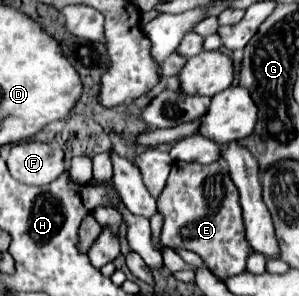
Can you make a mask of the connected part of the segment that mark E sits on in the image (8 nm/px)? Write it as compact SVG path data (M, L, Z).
M172 164L172 172L158 198L158 210L164 216L162 242L168 248L186 248L196 252L206 268L220 280L246 270L246 258L252 252L240 216L238 192L228 176L228 166L220 164Z

